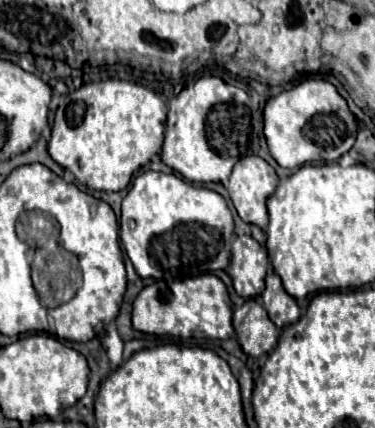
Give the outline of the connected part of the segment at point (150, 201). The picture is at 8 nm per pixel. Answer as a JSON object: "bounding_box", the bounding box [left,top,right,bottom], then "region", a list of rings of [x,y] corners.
{"bounding_box":[119,170,235,278],"region":[[[153,170],[139,174],[123,198],[119,226],[125,254],[141,278],[189,278],[229,264],[235,224],[225,198],[175,174]]]}

